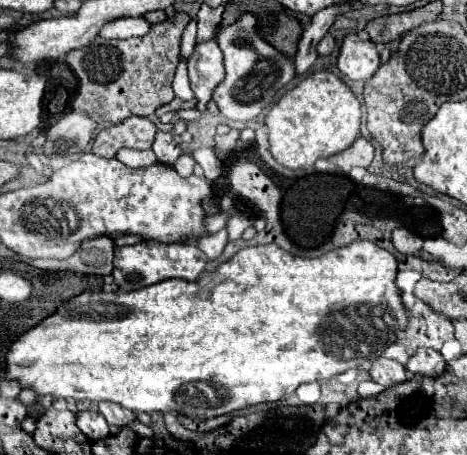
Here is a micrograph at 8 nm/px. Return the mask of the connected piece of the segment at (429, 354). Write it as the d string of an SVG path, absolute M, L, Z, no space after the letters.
M419 349L413 357L409 357L405 369L409 373L423 373L423 375L443 373L445 359L441 357L441 353L437 353L433 349Z

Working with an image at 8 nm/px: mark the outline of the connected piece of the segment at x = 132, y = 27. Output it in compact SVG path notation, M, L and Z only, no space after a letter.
M121 17L113 19L107 25L101 27L99 37L105 39L127 39L127 37L139 37L149 31L149 23L143 17Z

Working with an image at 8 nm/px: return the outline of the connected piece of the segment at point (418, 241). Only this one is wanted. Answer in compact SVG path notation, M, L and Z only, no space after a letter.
M397 227L393 229L393 235L391 235L391 241L395 245L395 249L399 253L411 253L411 255L419 255L421 251L421 245L423 245L423 239L415 233L411 233L407 227Z

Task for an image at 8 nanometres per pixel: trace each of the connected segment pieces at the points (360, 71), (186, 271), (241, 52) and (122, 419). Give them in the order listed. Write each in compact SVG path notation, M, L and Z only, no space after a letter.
M349 33L343 39L337 67L343 75L355 81L367 81L379 69L381 59L373 41L361 41L357 33Z
M135 243L129 247L119 247L115 249L115 269L113 269L113 277L115 283L123 289L123 291L135 291L147 285L155 285L159 281L165 279L187 279L187 281L195 281L197 277L201 277L205 263L207 263L207 255L197 247L197 245L147 245L147 243Z
M241 13L233 25L221 27L215 33L215 41L219 43L225 55L225 79L215 87L213 101L219 111L233 121L251 121L257 119L263 109L273 101L275 93L295 77L293 59L285 53L279 53L273 45L269 45L255 27L255 15Z
M99 403L99 411L105 415L107 423L109 425L129 425L135 421L135 413L129 411L129 409L123 409L121 405L115 405L115 403Z

